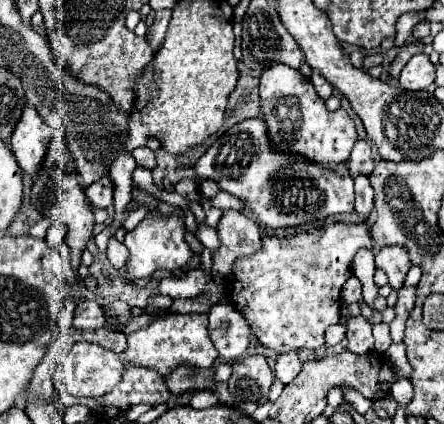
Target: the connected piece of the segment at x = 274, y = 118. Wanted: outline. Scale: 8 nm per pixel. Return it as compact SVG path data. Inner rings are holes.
M273 64L261 74L261 112L269 128L269 138L285 152L297 152L309 156L321 164L339 164L345 162L357 142L357 132L353 120L347 112L329 112L323 104L323 98L317 96L313 84L299 70L289 68L287 64Z

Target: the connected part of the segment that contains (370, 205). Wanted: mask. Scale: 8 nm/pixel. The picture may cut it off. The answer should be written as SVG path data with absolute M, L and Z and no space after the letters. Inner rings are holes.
M357 176L355 178L355 212L369 220L371 212L375 208L375 192L371 188L369 176Z

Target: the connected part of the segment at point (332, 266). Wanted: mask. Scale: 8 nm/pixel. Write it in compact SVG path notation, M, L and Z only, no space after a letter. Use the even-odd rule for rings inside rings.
M337 222L289 238L263 236L263 250L257 256L237 260L229 296L235 300L235 308L251 322L263 346L277 354L297 348L319 348L327 326L339 322L341 286L353 274L351 260L363 246L373 248L365 222Z

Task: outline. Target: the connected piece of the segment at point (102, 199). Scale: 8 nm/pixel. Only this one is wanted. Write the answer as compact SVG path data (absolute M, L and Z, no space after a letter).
M105 174L97 182L93 182L85 190L85 196L97 208L107 208L109 204L113 204L113 182L111 182L109 174Z

